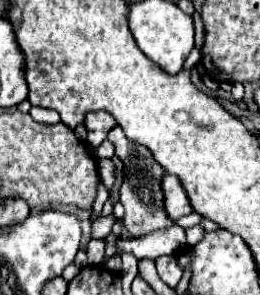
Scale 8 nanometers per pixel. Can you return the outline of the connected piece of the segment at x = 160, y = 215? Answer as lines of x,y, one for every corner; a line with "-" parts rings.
116,125
110,133
108,139
114,143
116,155
120,157
120,161
124,163
124,181
120,185
120,197
118,201
124,205
126,213
124,213
124,227
132,237
144,237
150,231
156,229
166,229
172,225
170,217
166,217
166,209
164,209
164,197
162,197
162,177
164,177
164,169
154,161
154,157
150,157
150,151
144,145
134,145
124,133
122,127

